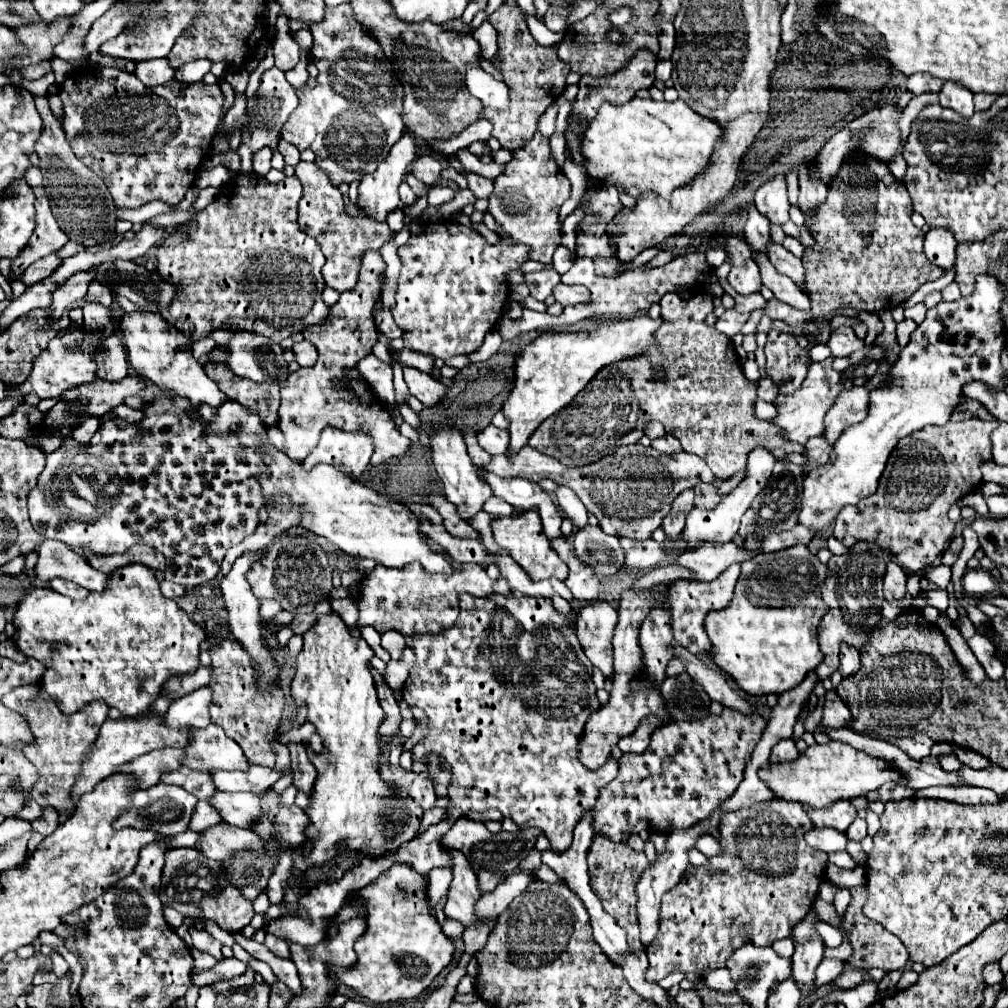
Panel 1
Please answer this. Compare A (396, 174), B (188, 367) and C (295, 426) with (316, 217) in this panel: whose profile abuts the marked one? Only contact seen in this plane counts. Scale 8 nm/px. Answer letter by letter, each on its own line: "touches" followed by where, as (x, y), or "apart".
A: touches (375, 220)
B: apart
C: touches (359, 270)

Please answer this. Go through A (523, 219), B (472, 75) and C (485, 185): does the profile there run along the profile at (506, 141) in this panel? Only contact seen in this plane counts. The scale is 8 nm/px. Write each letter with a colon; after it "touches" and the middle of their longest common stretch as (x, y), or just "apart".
A: touches (526, 143)
B: touches (508, 99)
C: apart

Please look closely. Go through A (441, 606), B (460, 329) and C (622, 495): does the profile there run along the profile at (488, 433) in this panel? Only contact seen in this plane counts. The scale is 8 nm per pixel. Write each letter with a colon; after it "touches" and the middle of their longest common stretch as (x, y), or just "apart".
A: apart
B: apart
C: touches (499, 454)

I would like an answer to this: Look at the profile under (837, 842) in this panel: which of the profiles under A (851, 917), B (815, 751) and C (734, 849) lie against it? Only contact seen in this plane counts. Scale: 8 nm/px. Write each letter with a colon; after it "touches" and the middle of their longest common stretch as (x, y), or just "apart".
A: apart
B: apart
C: touches (813, 846)

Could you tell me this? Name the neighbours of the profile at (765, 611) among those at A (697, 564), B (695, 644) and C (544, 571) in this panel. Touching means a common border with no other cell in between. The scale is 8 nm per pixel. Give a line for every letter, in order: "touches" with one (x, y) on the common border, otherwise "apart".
A: touches (751, 558)
B: touches (719, 609)
C: apart

